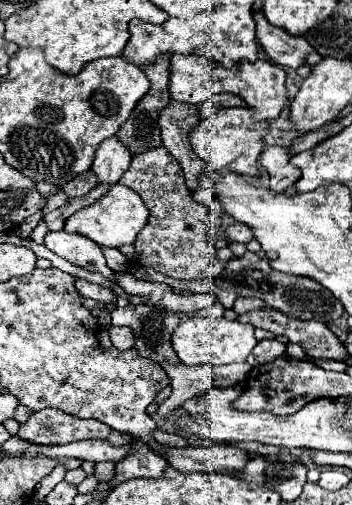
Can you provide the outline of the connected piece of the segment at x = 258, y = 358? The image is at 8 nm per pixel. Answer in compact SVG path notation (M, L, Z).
M276 338L274 340L262 340L254 346L254 350L250 352L248 356L248 364L250 366L258 366L258 364L264 364L264 362L270 362L270 360L276 360L284 354L284 344L278 342Z

